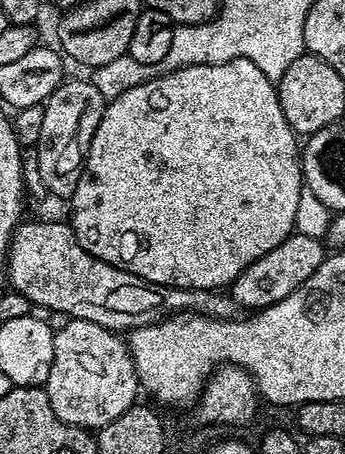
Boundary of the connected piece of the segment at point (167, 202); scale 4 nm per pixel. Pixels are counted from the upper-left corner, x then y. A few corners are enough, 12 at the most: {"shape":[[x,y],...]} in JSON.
{"shape":[[245,58],[104,107],[82,248],[215,290],[296,229],[298,135]]}

